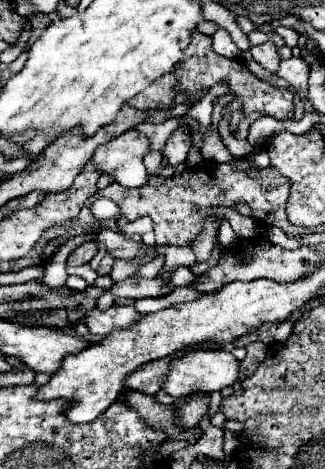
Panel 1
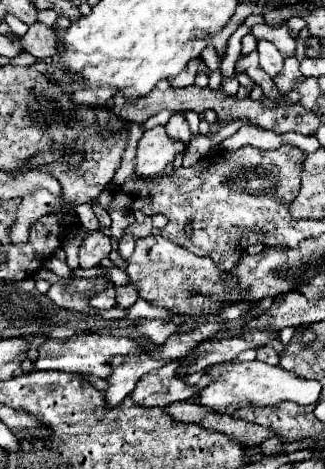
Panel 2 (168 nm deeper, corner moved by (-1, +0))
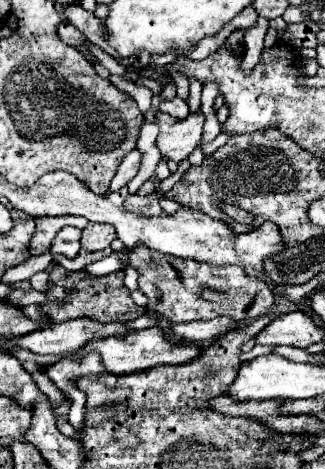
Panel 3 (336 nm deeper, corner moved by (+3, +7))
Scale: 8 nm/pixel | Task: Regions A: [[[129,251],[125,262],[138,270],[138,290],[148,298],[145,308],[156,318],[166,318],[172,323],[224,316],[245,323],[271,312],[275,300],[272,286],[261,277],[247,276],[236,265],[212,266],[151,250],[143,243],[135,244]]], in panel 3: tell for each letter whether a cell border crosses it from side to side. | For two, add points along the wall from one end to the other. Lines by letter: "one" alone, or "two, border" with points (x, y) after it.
A: one

